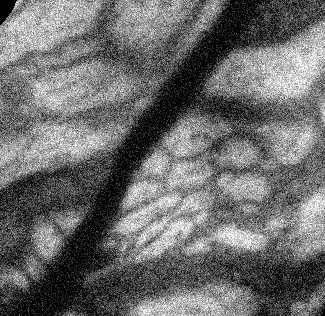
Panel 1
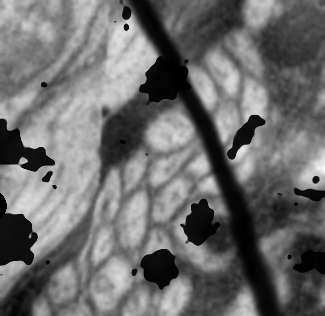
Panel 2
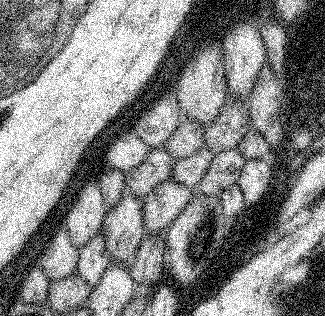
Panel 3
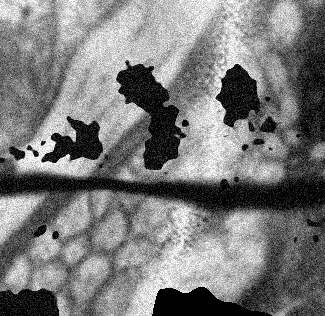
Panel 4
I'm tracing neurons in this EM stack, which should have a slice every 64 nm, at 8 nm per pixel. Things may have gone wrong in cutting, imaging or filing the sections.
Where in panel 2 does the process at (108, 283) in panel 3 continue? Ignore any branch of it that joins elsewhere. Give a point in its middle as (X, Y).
(107, 288)

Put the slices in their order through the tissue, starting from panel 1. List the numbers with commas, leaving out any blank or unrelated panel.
1, 2, 3, 4

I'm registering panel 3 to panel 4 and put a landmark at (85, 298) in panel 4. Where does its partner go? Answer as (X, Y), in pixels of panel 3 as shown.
(108, 308)

